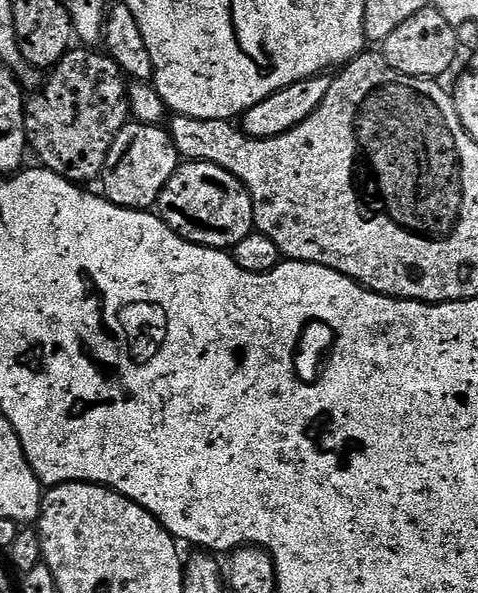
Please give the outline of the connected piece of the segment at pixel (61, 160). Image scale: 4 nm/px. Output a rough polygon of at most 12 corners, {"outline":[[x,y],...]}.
{"outline":[[72,48],[26,102],[30,152],[98,182],[129,121],[128,78]]}

